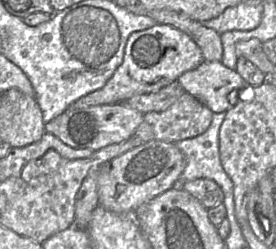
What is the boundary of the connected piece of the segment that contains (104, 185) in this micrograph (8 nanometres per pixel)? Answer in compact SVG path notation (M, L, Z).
M161 140L139 145L98 168L97 193L99 205L118 214L131 214L137 207L174 186L186 166L186 158L175 143Z

